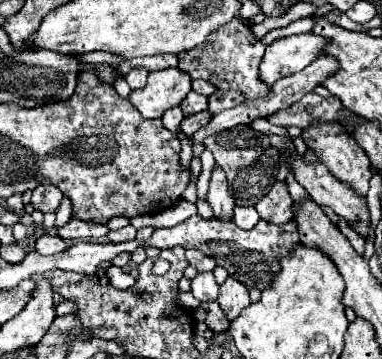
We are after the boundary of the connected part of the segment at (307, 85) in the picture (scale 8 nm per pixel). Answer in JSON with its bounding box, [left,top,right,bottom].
[189,55,339,143]

